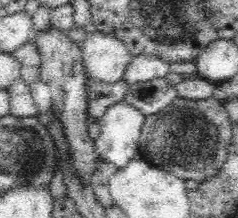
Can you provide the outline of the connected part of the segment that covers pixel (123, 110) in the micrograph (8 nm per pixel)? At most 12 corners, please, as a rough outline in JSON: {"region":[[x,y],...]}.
{"region":[[122,100],[99,120],[95,151],[116,169],[140,154],[145,116]]}

